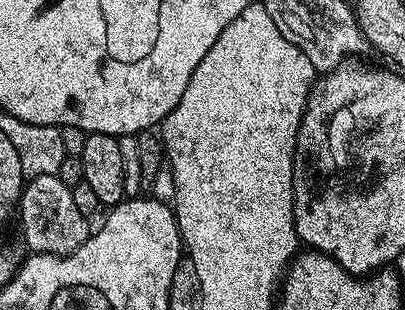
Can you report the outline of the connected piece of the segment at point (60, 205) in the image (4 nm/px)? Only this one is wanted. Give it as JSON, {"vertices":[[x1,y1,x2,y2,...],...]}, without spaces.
{"vertices":[[59,175,33,177,26,181,23,195,19,197,17,221,23,227,23,240,32,253,47,252,50,256,68,256,87,241,93,228,88,217,77,210,71,188,61,182]]}

